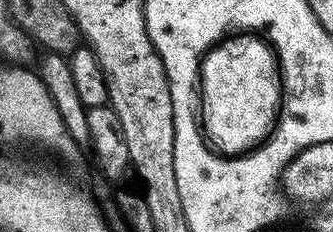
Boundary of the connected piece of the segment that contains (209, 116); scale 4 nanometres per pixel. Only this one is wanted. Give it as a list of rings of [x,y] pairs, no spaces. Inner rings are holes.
[[[237,34],[209,49],[201,61],[201,118],[212,147],[230,158],[248,154],[269,139],[281,111],[277,53],[260,35]]]

